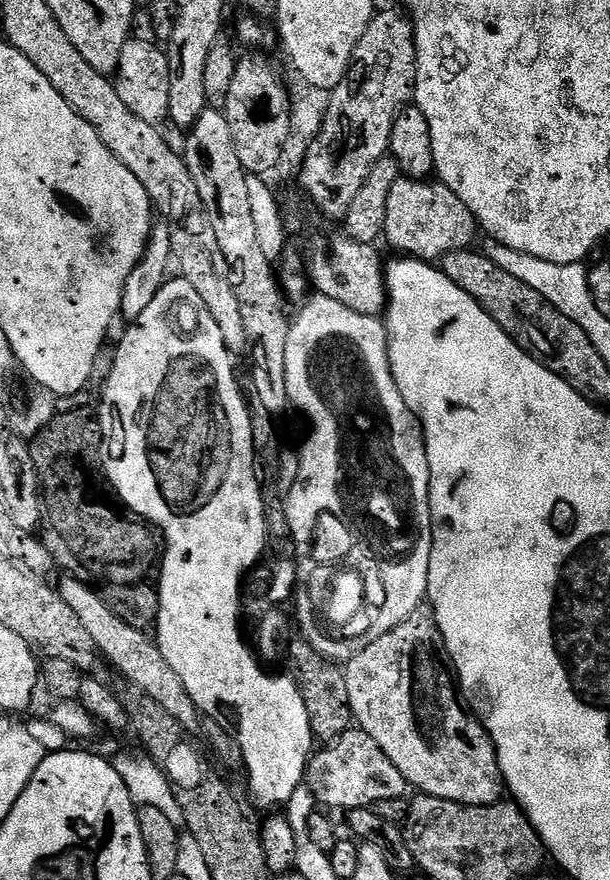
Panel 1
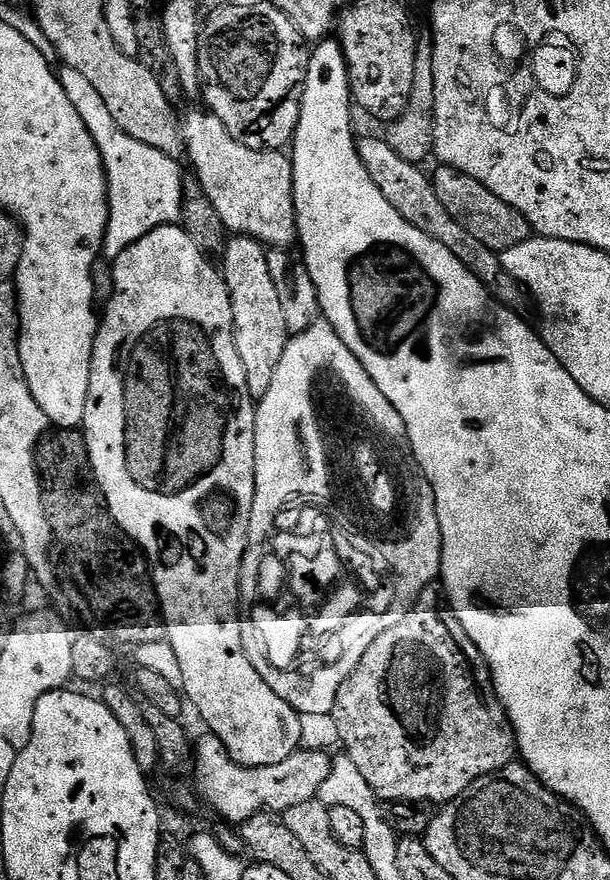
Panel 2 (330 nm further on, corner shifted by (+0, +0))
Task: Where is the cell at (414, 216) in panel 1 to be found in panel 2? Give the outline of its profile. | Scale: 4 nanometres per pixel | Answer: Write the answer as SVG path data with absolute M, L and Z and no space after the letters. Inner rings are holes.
M440 166L437 169L437 172L431 173L431 178L434 194L438 194L438 202L442 202L442 206L446 206L450 213L450 218L454 218L454 222L458 222L462 230L470 230L470 234L474 234L474 238L478 238L482 246L499 254L510 250L510 246L518 246L532 239L534 233L530 222L526 222L526 218L522 218L522 214L518 214L514 206L506 206L506 202L502 202L498 194L490 194L490 190L482 186L482 182L453 168Z

